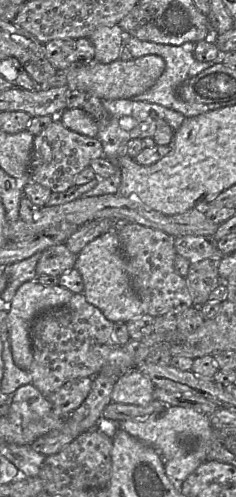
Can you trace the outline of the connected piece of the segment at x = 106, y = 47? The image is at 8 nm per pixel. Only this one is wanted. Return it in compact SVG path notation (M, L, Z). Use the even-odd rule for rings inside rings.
M119 25L100 26L89 37L95 48L95 61L107 64L119 59L124 31Z

